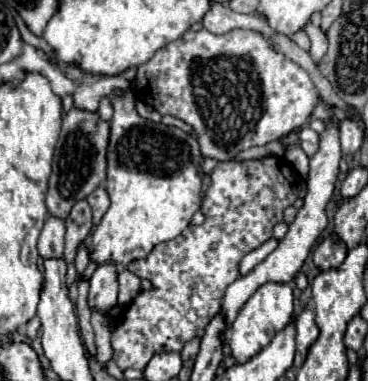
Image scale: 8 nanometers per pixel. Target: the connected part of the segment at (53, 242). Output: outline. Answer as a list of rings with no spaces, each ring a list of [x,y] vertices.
[[[47,218],[39,236],[39,256],[41,258],[63,258],[65,240],[65,222],[59,218]]]

